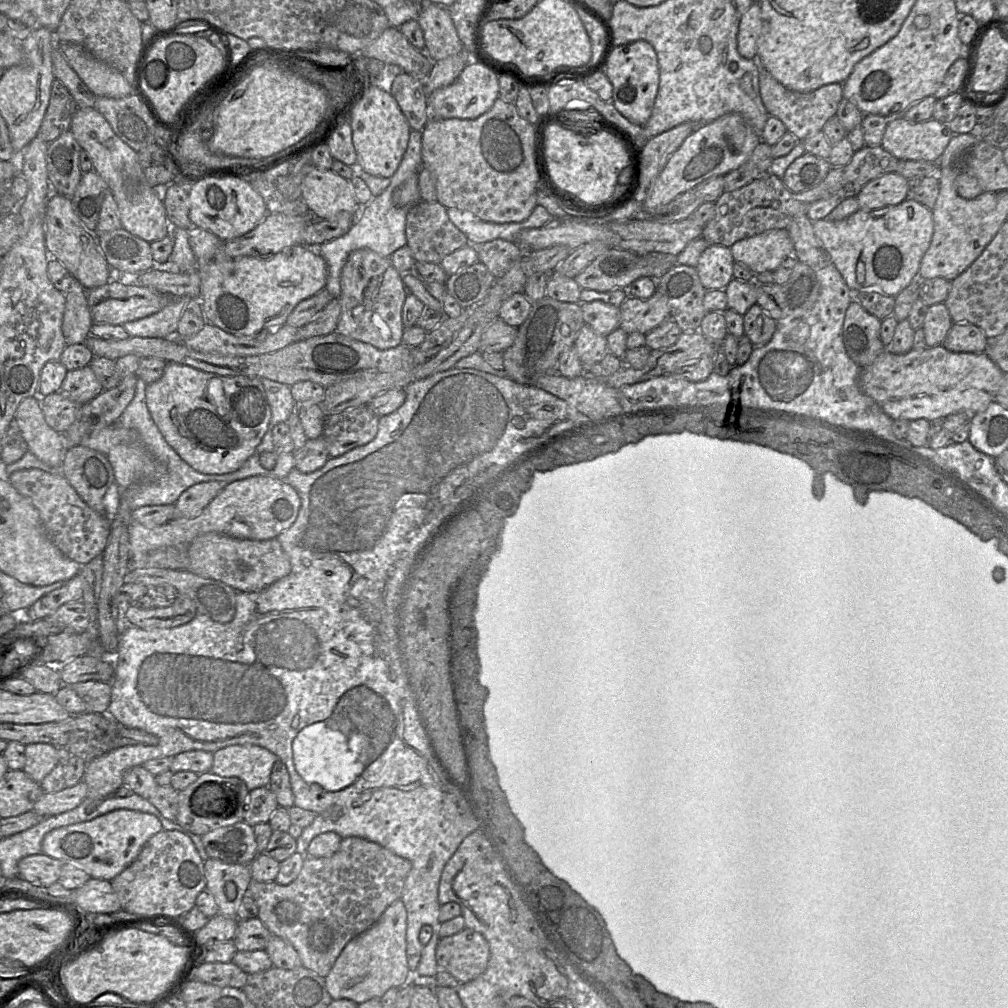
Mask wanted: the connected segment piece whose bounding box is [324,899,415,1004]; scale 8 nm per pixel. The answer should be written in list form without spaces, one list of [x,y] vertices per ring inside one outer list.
[[[401,899],[394,901],[369,929],[351,939],[329,974],[324,978],[332,999],[348,999],[361,1004],[380,998],[394,987],[400,988],[415,974],[410,972],[406,955],[407,912]]]

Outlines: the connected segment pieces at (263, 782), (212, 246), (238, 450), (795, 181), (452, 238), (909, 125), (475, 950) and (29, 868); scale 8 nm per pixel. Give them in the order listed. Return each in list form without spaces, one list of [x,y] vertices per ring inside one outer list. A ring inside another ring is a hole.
[[[230,745],[213,753],[210,771],[224,777],[237,777],[248,790],[253,790],[269,785],[277,759],[274,753],[258,745]]]
[[[197,226],[187,231],[190,247],[196,257],[196,271],[201,279],[199,301],[205,321],[232,335],[252,336],[283,326],[289,314],[301,301],[314,296],[326,286],[327,264],[317,253],[316,247],[294,245],[269,257],[231,258],[225,252],[225,242],[212,232]]]
[[[167,363],[163,376],[146,386],[145,401],[167,444],[204,474],[227,474],[239,469],[254,453],[271,420],[259,378],[221,376],[177,363]]]
[[[806,152],[788,166],[782,180],[790,191],[806,192],[818,186],[831,168],[828,159]]]
[[[419,201],[410,207],[406,219],[406,240],[416,262],[436,264],[469,244],[467,237],[448,218],[447,208],[437,201]]]
[[[933,118],[924,122],[888,119],[881,146],[900,160],[937,163],[954,135],[948,124]]]
[[[472,929],[439,940],[436,961],[440,970],[450,973],[460,984],[470,982],[487,968],[490,957],[486,939]]]
[[[44,853],[29,855],[18,862],[18,875],[35,886],[49,886],[58,881],[62,864]]]

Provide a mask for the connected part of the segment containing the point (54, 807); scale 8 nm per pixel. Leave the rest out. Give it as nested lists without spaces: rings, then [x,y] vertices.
[[[81,780],[74,786],[54,793],[43,793],[35,802],[32,811],[41,817],[57,815],[77,807],[85,798],[87,785]]]

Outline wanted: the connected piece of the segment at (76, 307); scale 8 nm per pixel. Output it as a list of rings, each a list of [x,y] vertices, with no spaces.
[[[73,278],[65,293],[62,334],[67,345],[83,344],[93,324],[87,305],[86,290]]]

